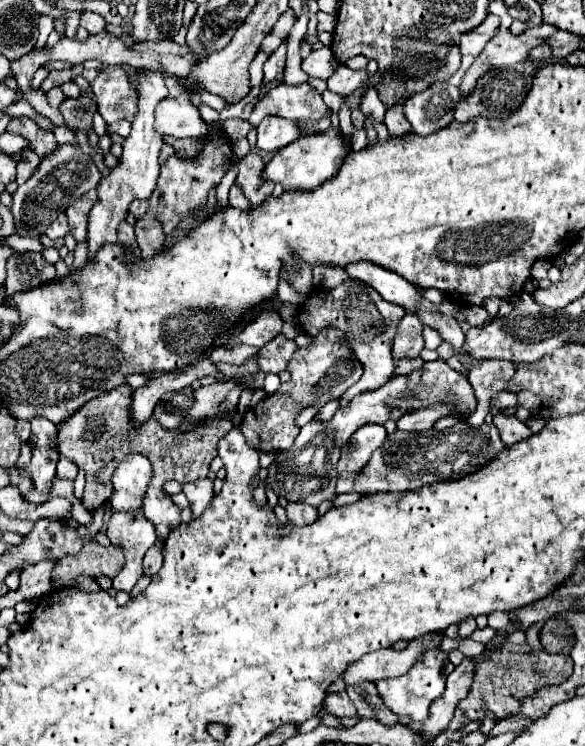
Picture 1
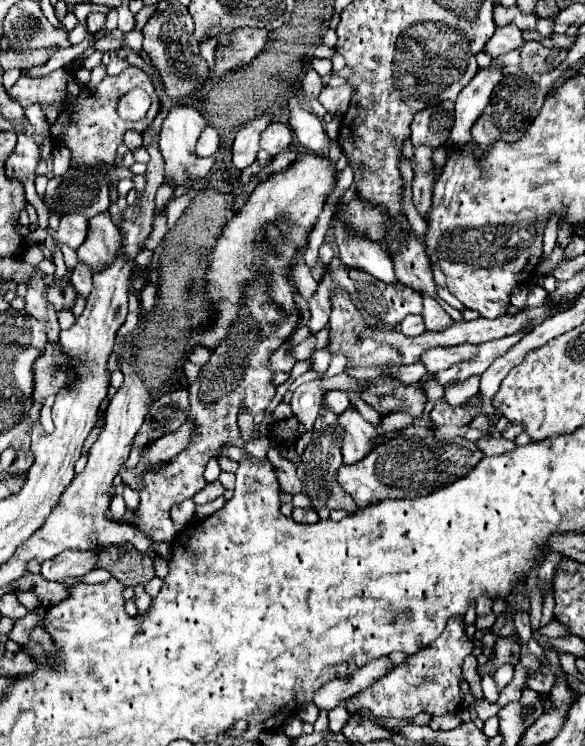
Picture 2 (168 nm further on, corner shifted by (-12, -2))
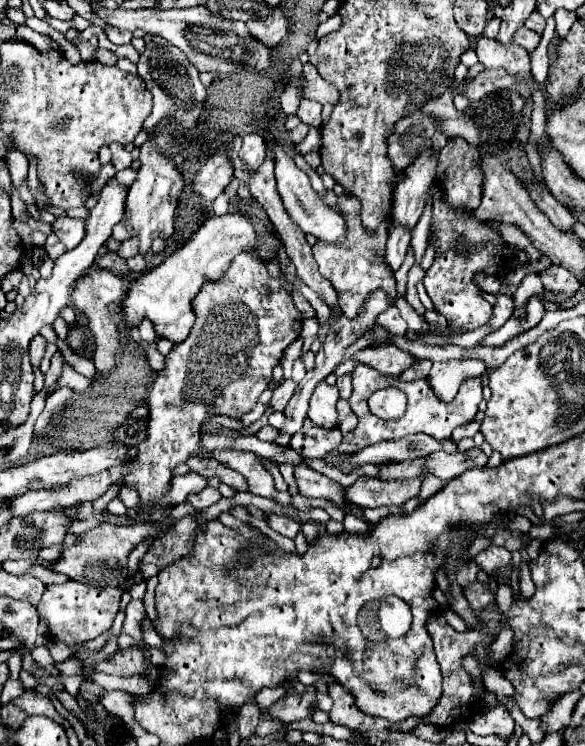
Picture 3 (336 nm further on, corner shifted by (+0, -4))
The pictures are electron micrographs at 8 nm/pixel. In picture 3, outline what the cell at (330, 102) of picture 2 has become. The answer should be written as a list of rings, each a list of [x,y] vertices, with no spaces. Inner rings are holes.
[[[304,98],[304,100],[300,100],[300,108],[298,108],[296,116],[300,118],[302,124],[308,124],[308,126],[314,126],[314,128],[320,128],[320,124],[322,124],[320,112],[322,112],[322,104]]]

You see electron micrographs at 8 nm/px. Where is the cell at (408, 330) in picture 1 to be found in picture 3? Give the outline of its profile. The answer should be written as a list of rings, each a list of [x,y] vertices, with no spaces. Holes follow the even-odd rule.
[[[394,304],[386,312],[382,312],[382,314],[376,316],[376,324],[382,326],[382,328],[386,328],[390,334],[398,334],[398,336],[404,336],[404,332],[408,330],[406,322],[402,320],[402,316],[398,314],[398,308]]]

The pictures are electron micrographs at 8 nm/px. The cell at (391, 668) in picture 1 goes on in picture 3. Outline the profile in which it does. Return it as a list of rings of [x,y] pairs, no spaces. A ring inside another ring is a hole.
[[[310,686],[308,692],[304,696],[294,696],[294,694],[286,694],[282,700],[274,702],[270,708],[268,708],[268,716],[282,722],[282,724],[290,724],[290,722],[296,722],[296,720],[302,720],[310,714],[310,704],[314,702],[316,698],[316,692],[314,688]]]

